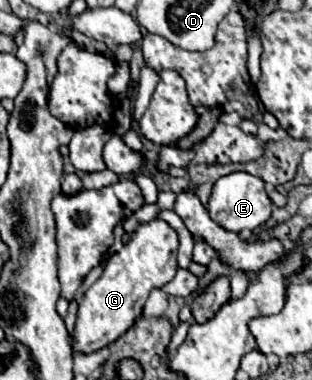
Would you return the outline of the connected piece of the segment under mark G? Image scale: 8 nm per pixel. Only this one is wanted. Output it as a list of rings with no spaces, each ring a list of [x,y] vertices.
[[[155,217],[149,223],[141,223],[129,243],[125,243],[105,265],[103,275],[87,289],[79,303],[77,323],[75,323],[75,349],[81,353],[93,353],[117,337],[121,337],[139,317],[151,289],[163,287],[173,279],[177,271],[177,231],[163,219]]]

